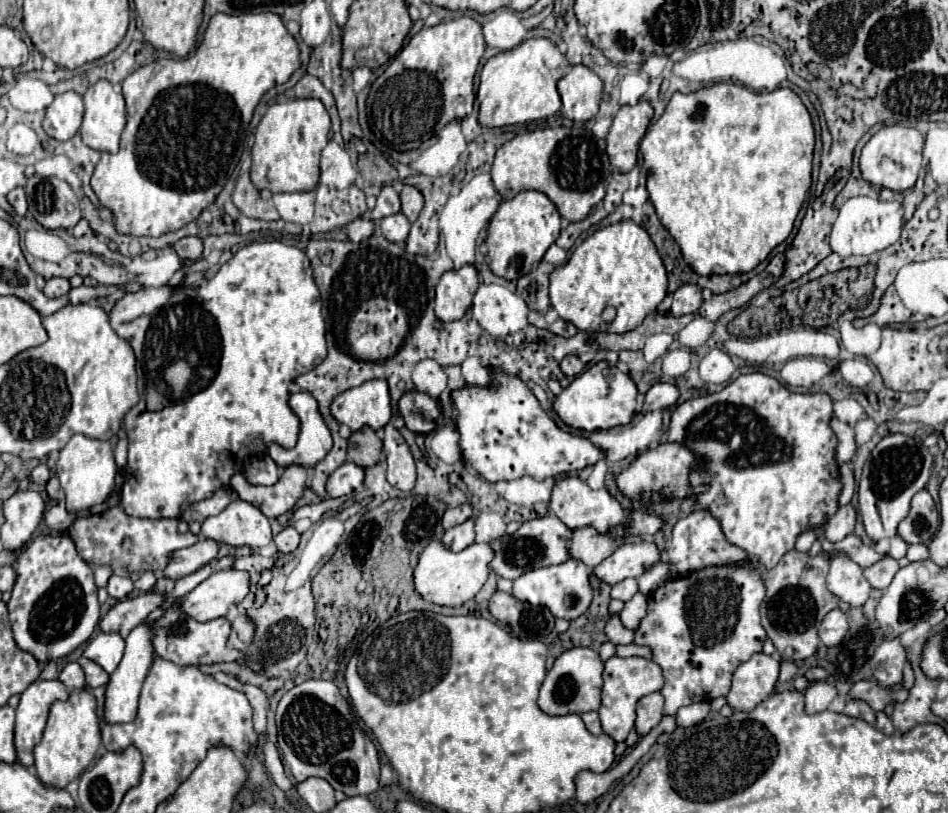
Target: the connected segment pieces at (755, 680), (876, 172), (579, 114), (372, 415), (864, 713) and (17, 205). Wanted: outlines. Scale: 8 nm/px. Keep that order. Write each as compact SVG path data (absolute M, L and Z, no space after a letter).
M754 653L746 663L742 663L734 677L732 689L728 693L728 705L734 711L752 711L764 699L768 699L778 681L780 659L776 655Z
M904 125L882 127L862 149L860 155L862 177L872 185L888 187L894 191L906 191L914 187L922 167L922 145L924 145L924 135L914 127L904 127Z
M574 65L558 81L562 97L562 113L572 121L588 121L596 117L602 99L602 79L586 65Z
M370 379L360 387L340 393L332 401L330 411L338 423L346 423L352 431L358 431L362 425L368 425L374 431L384 427L392 417L388 381Z
M848 699L846 707L844 707L844 715L858 717L858 719L864 719L868 725L874 725L874 709L870 709L870 705L866 705L866 701Z
M22 187L10 191L6 199L10 201L10 205L14 207L14 211L16 211L18 215L24 215L24 213L26 213L26 209L28 209L28 207L26 207L26 193L24 193Z

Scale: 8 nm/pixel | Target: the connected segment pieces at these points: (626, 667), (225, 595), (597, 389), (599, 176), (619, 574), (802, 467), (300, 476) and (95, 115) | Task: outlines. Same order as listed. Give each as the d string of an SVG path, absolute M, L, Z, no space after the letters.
M612 657L604 665L604 687L602 687L602 705L598 709L602 729L606 735L610 735L616 741L624 741L630 729L634 729L636 723L636 703L654 691L662 689L662 669L644 657Z
M224 569L212 573L194 591L184 597L182 609L198 621L224 617L232 605L244 601L250 591L250 575L240 569Z
M606 361L590 365L558 395L553 403L553 410L562 417L568 427L582 431L612 429L628 425L636 409L636 385L630 375L622 373L618 367L610 367Z
M584 123L556 129L534 129L516 135L496 151L492 165L494 187L504 199L514 197L520 191L542 191L556 205L560 215L568 221L582 221L604 199L604 183L608 183L614 167L606 155L606 141L596 139Z
M642 539L638 543L624 543L622 547L618 547L614 555L604 559L602 565L594 569L594 573L602 581L616 585L626 577L644 575L644 571L650 571L652 565L656 565L660 559L662 553L658 545L652 543L652 539Z
M750 373L750 375L740 375L736 381L732 381L730 385L726 385L722 391L718 393L710 393L704 397L696 397L696 399L688 399L682 405L676 407L676 411L672 413L670 419L670 427L668 427L668 443L680 443L684 445L688 451L694 453L696 457L696 465L690 471L690 485L698 487L698 485L706 485L708 489L698 493L698 495L688 495L682 499L680 503L680 517L686 517L698 509L710 511L712 517L718 519L726 541L744 549L748 555L756 555L762 565L766 569L772 569L788 551L794 549L796 539L800 533L808 531L808 529L816 529L820 527L826 519L830 519L836 511L838 511L838 497L842 491L842 481L840 481L840 473L838 473L838 463L836 463L836 435L830 427L830 419L834 417L834 405L832 405L832 397L828 393L792 393L788 391L782 383L778 383L774 377L768 377L764 373Z
M288 465L282 469L282 475L272 487L256 487L250 485L242 473L234 473L230 479L230 487L236 489L242 501L248 501L262 509L266 517L280 517L296 505L296 501L304 495L308 469L304 465Z
M100 79L88 87L84 93L84 121L80 127L82 141L98 151L116 153L120 143L120 133L126 125L124 97L116 87Z

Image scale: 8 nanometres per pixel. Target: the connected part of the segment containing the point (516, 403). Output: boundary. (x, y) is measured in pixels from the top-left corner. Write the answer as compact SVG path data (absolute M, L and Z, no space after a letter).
M502 373L502 381L494 385L494 389L478 389L478 387L464 387L460 391L452 393L454 405L460 411L458 413L458 433L460 433L460 449L466 461L490 483L500 479L518 479L524 475L530 475L536 481L544 481L546 477L558 477L568 471L580 471L586 465L594 465L604 457L600 449L596 449L586 437L572 435L568 431L562 431L540 407L534 393L528 389L524 381L518 377L510 377Z

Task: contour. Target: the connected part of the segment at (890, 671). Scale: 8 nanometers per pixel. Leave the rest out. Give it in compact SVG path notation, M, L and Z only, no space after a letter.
M900 637L884 639L874 657L870 659L870 669L874 679L884 687L894 687L902 683L902 669L906 663L906 649L900 643Z

